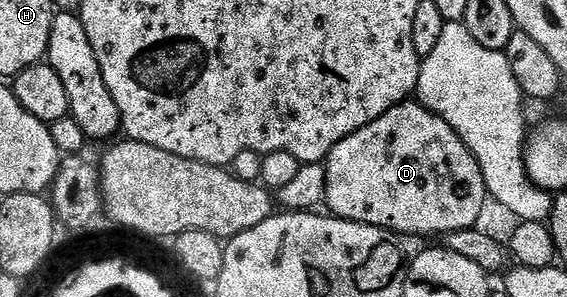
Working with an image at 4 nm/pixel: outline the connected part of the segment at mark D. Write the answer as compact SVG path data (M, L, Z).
M416 100L400 102L379 116L379 120L371 120L371 124L339 140L323 165L327 176L324 205L329 206L330 215L380 230L392 230L394 234L420 236L428 240L432 234L444 236L471 230L480 223L477 221L487 203L483 172L467 144L463 144L447 120L435 116Z

